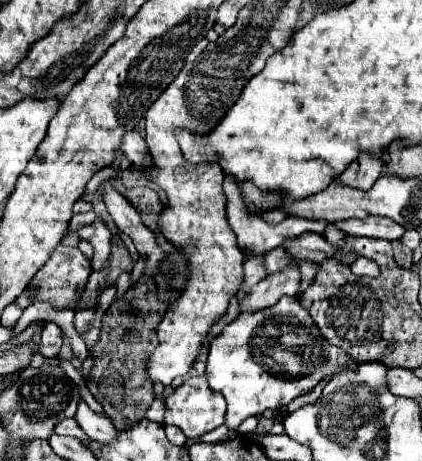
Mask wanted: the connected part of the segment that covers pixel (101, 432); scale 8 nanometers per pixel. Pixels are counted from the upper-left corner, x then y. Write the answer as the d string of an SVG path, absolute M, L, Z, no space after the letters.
M80 401L78 413L76 413L74 419L76 419L78 425L84 429L84 433L86 433L90 439L98 441L98 443L108 445L108 443L116 441L116 437L120 435L118 429L112 425L112 421L108 421L106 415L94 413L84 401Z

